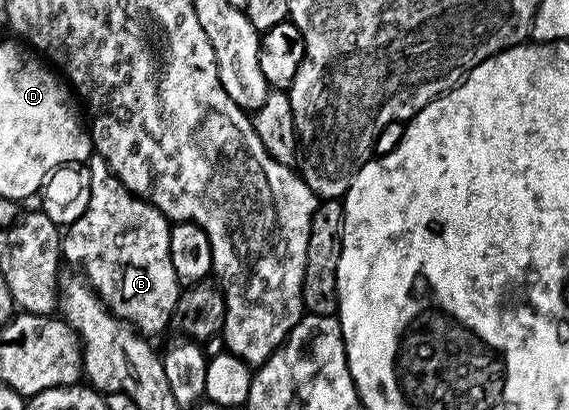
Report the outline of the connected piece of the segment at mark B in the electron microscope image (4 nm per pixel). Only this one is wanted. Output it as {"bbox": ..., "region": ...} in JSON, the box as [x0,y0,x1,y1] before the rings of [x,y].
{"bbox":[61,156,183,336],"region":[[[100,156],[90,157],[87,165],[91,176],[91,200],[87,204],[87,212],[83,212],[83,216],[79,216],[79,220],[72,222],[64,231],[61,239],[64,261],[74,262],[85,269],[85,281],[116,318],[128,322],[142,336],[161,334],[165,325],[173,322],[173,310],[183,289],[177,282],[175,268],[171,268],[171,223],[150,202],[129,191]]]}

